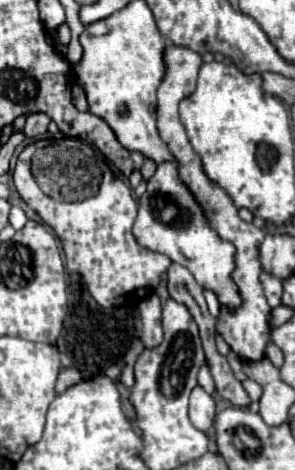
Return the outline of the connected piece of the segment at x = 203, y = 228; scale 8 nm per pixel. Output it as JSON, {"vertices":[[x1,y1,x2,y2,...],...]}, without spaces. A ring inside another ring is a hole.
{"vertices":[[175,162,159,164,157,172,147,182,147,192,139,198,139,214,133,224,133,236,141,246,161,252,173,262,189,268,197,284,215,292,227,310,237,310,237,306,241,306,241,294,237,294,237,284,231,278,235,246,217,238,217,232,209,226,191,190,179,180]]}

